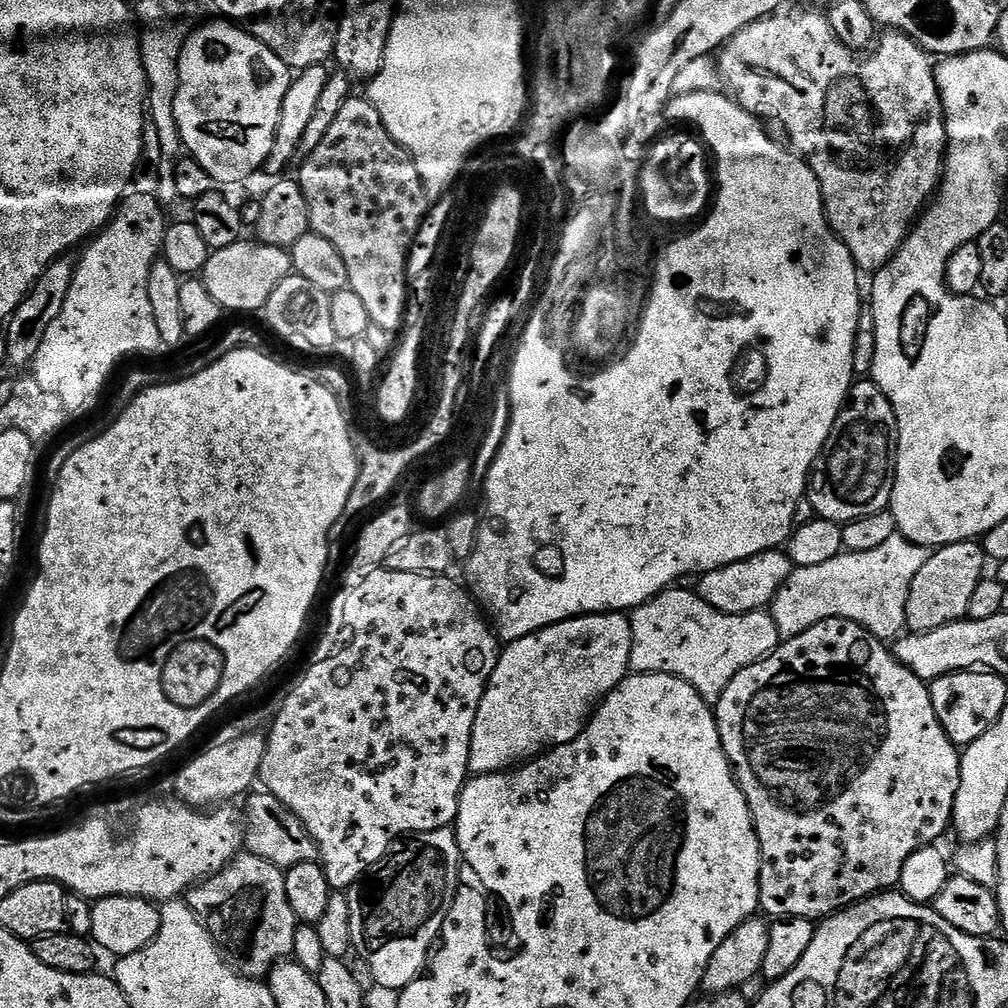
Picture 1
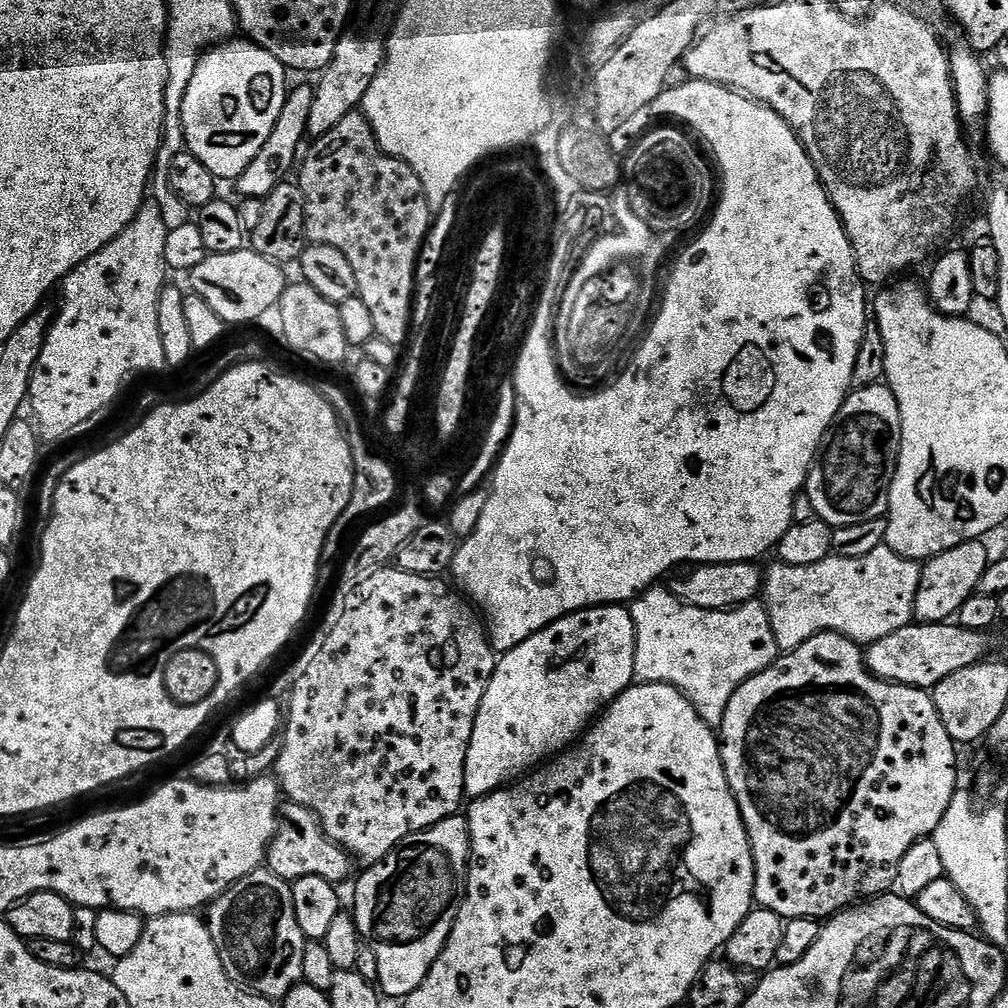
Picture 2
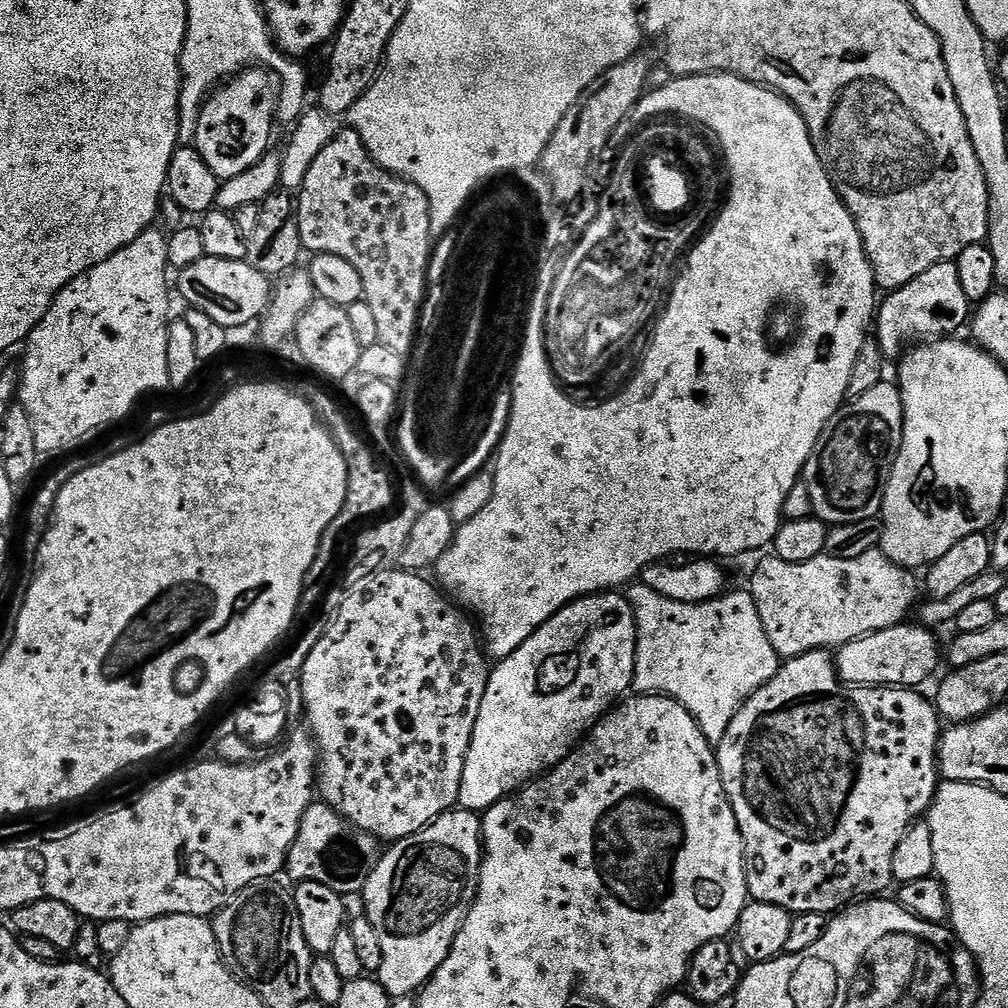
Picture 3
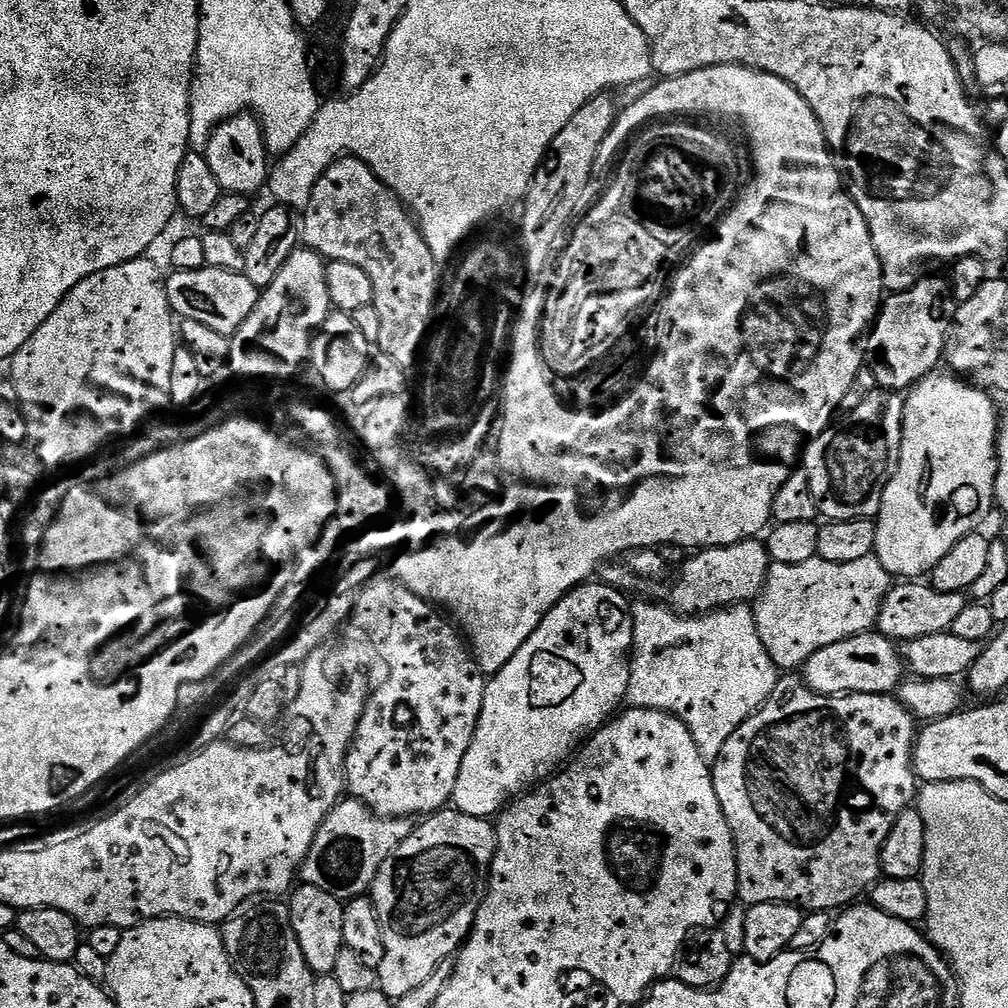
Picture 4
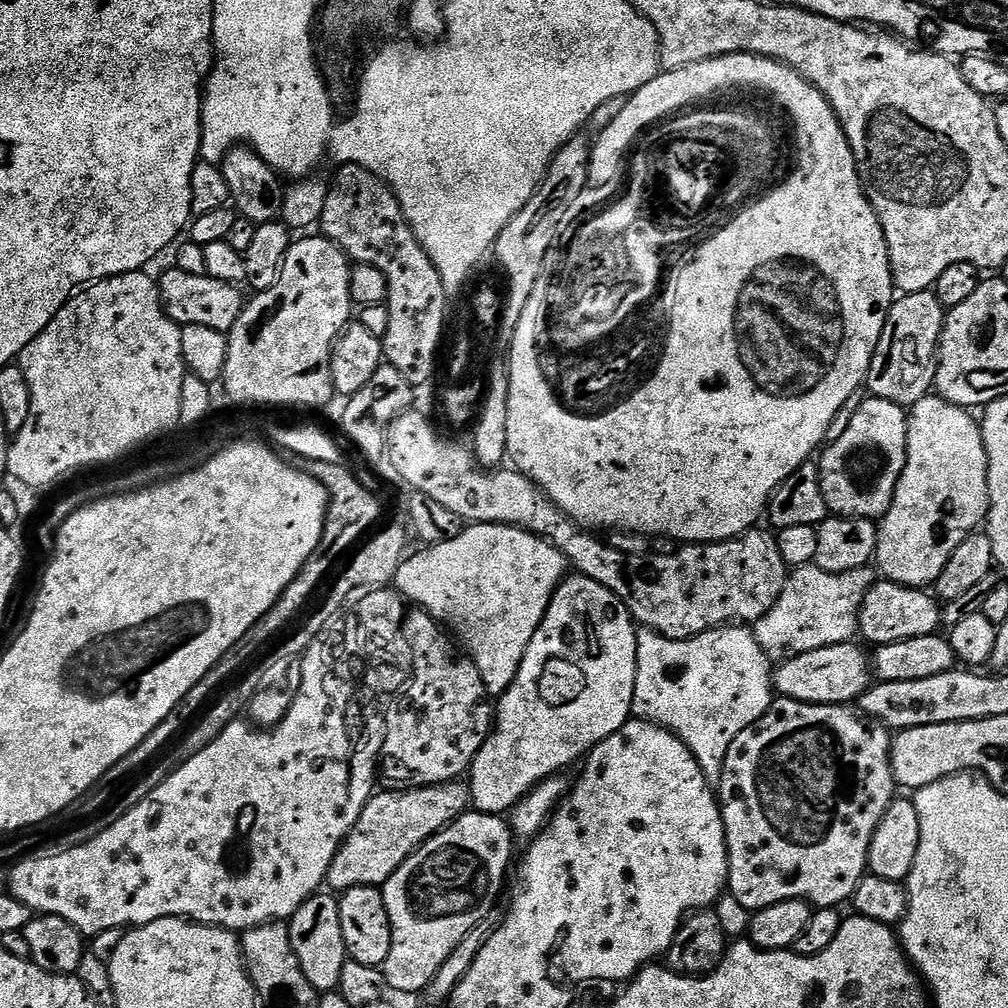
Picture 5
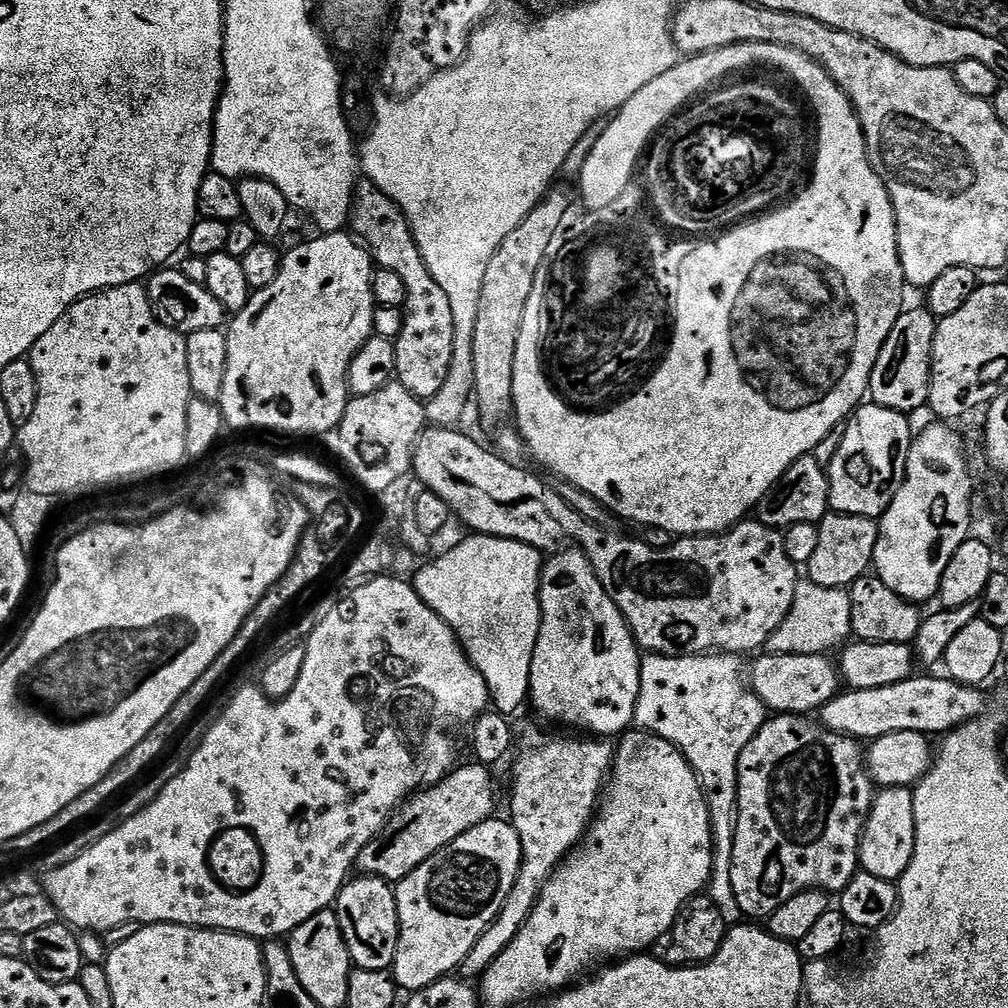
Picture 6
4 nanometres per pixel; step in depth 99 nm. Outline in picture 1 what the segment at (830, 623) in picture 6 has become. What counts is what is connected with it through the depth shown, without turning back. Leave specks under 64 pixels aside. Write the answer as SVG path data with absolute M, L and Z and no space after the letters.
M897 534L875 550L843 551L819 566L793 567L770 605L781 637L797 636L818 622L842 618L858 622L882 641L895 641L906 628L906 602L910 598L910 586L918 570L926 566L929 555L929 549Z

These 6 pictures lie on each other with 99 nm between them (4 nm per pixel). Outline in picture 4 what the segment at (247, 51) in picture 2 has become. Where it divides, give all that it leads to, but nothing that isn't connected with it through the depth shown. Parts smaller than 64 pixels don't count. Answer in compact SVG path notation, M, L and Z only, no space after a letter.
M251 114L234 116L217 126L209 138L206 155L210 162L210 170L214 170L214 178L218 178L225 193L251 197L252 192L267 185L270 175L270 153L264 142L264 129L260 127L259 119Z

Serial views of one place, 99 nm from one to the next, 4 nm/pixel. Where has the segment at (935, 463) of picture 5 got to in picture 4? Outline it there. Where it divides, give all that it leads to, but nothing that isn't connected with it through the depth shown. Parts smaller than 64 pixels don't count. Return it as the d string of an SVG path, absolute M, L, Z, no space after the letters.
M940 375L923 376L907 393L898 470L882 494L880 514L874 520L874 554L893 578L927 577L959 540L979 529L976 527L994 512L996 504L998 411L993 397L959 375Z

